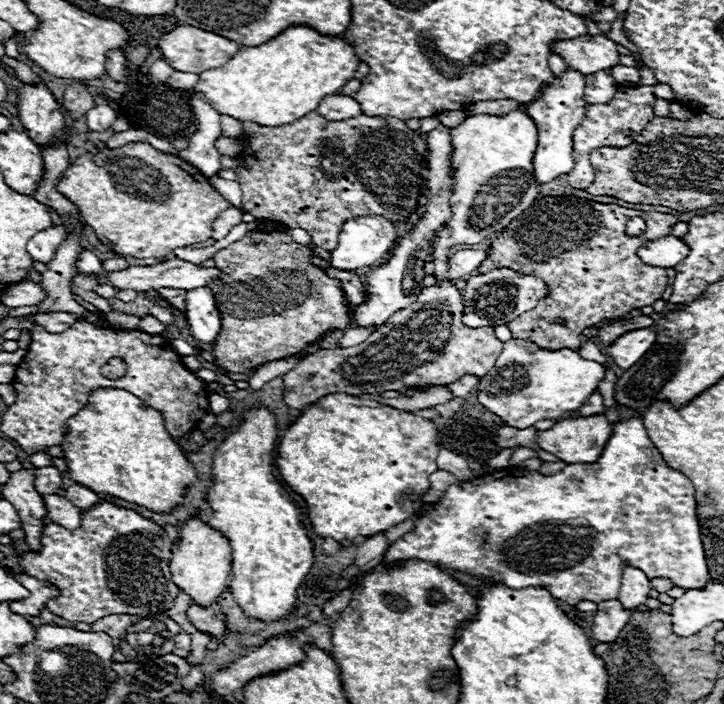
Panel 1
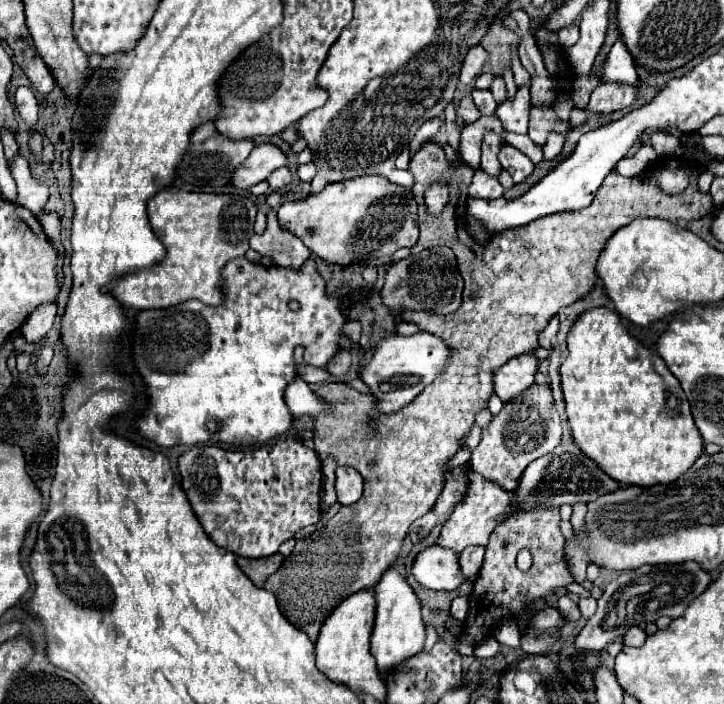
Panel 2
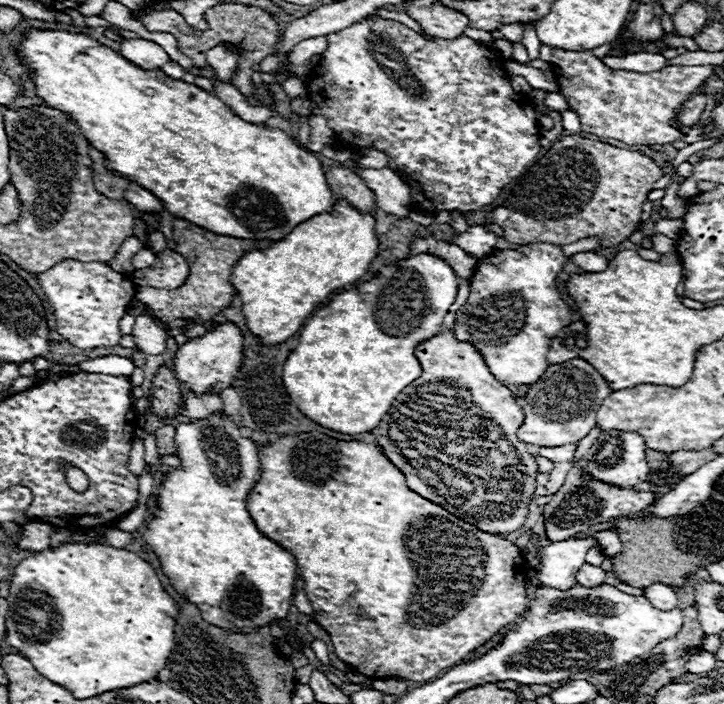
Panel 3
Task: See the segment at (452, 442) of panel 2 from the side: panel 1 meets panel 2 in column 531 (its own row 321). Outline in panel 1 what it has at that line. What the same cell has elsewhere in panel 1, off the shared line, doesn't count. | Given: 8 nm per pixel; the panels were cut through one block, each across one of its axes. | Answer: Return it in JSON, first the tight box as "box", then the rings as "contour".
{"box":[208,230,352,374],"contour":[[[250,230],[242,240],[228,244],[214,254],[216,266],[226,274],[220,282],[208,284],[214,292],[216,306],[222,316],[222,330],[214,340],[214,356],[222,368],[226,368],[228,372],[244,374],[246,370],[258,368],[264,362],[288,358],[302,352],[308,344],[320,340],[330,328],[346,330],[352,326],[350,304],[342,292],[340,280],[328,278],[324,270],[312,266],[310,256],[312,250],[308,246],[292,242],[286,234],[264,234],[256,230]]]}

